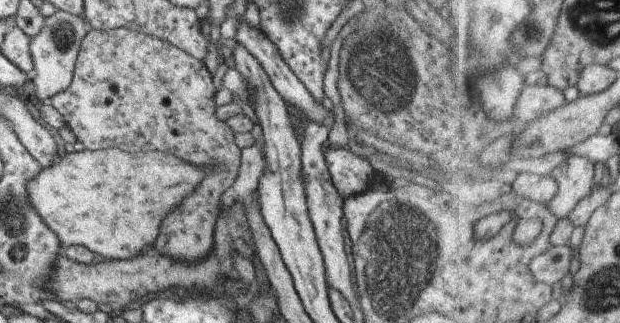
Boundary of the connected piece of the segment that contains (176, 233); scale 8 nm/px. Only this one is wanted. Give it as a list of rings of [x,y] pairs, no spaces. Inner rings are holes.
[[[90,27],[77,56],[73,83],[50,99],[50,105],[63,115],[67,127],[87,150],[119,148],[119,151],[127,152],[161,151],[165,155],[179,155],[179,159],[211,171],[207,173],[203,183],[199,183],[195,193],[183,199],[179,207],[173,207],[173,211],[163,219],[161,233],[151,245],[175,261],[195,263],[211,253],[213,231],[220,214],[221,195],[233,185],[241,167],[242,149],[235,143],[234,132],[226,122],[215,116],[215,94],[213,74],[204,62],[164,39],[143,35],[143,32],[128,28],[99,31]]]

